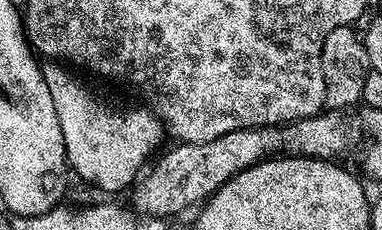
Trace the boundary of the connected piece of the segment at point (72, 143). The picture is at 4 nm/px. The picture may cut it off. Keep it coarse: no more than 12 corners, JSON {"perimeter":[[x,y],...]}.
{"perimeter":[[63,63],[42,71],[67,167],[131,189],[166,128],[144,106],[99,104]]}

